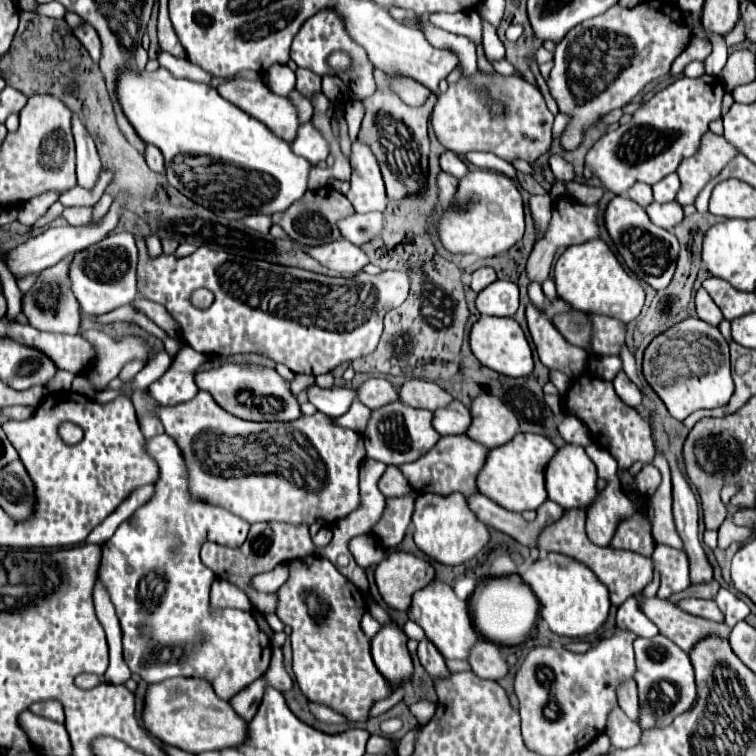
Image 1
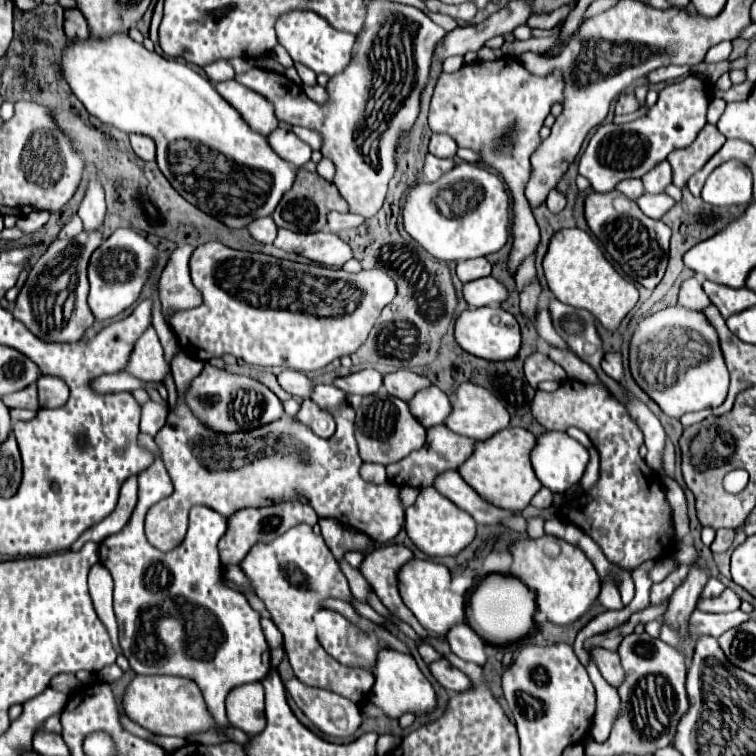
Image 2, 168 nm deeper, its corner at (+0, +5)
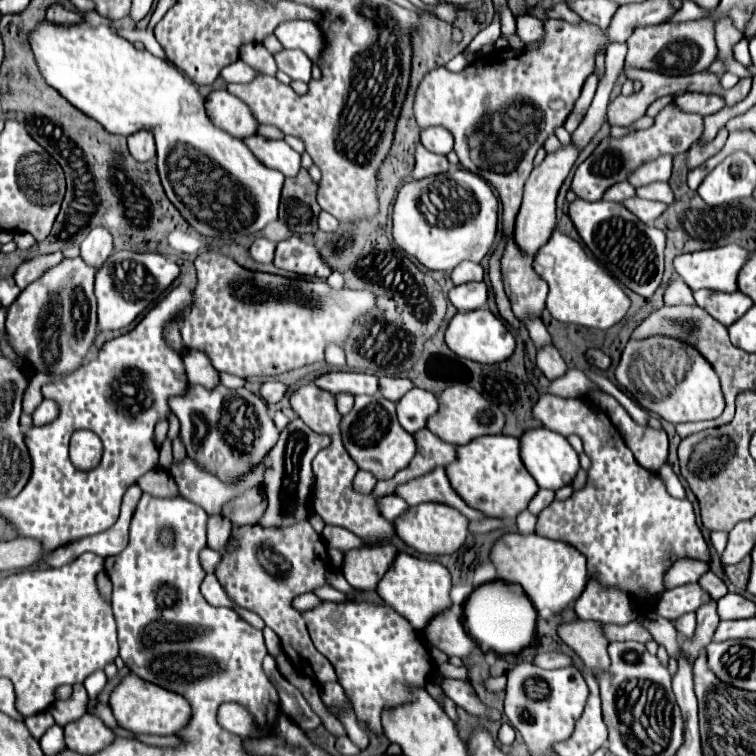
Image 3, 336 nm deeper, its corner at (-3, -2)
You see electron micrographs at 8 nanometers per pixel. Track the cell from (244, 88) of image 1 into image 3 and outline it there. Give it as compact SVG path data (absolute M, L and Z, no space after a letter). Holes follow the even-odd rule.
M228 90L210 92L204 104L212 124L222 128L224 132L232 134L234 138L248 138L256 134L258 122L252 120L248 108L240 98L232 96Z

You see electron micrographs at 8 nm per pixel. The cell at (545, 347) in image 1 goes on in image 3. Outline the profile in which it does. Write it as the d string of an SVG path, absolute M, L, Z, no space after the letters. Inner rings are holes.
M590 392L592 402L610 416L612 424L622 434L624 442L632 450L634 458L640 466L650 472L658 472L668 460L668 436L662 428L650 428L636 424L628 412L608 394Z

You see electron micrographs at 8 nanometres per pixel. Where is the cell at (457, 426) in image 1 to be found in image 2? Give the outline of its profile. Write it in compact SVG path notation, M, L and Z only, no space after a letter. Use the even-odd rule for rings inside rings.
M433 385L431 389L423 389L421 393L417 393L417 397L409 401L409 407L413 409L413 415L421 421L421 425L425 425L427 429L443 425L453 411L449 397Z

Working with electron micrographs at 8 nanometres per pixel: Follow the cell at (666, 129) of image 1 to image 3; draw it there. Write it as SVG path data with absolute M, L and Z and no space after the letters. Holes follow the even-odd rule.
M668 104L658 116L654 126L650 126L648 130L638 130L634 134L628 134L624 138L604 138L598 148L576 168L570 190L586 202L596 202L602 198L604 190L610 188L610 184L622 182L626 180L628 172L632 168L638 168L640 164L654 160L654 156L662 156L662 154L682 154L686 152L694 142L698 142L700 134L704 130L704 122L702 116L698 114L688 114L678 110L674 104Z

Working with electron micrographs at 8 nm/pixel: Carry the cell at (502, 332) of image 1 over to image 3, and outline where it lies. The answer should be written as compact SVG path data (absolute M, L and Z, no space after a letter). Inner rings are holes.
M478 308L472 312L464 312L464 314L458 312L448 322L448 328L444 332L444 340L454 354L458 354L460 358L470 358L470 360L480 362L480 364L502 362L502 360L512 356L514 346L516 346L514 336L506 330L504 322L500 318L496 318L488 308Z

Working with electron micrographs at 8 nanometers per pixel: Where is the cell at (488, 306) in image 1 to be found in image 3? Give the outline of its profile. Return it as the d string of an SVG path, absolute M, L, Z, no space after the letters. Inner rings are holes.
M484 282L460 284L448 292L448 300L456 306L458 312L470 312L482 308L486 306L486 298L488 298L488 288Z

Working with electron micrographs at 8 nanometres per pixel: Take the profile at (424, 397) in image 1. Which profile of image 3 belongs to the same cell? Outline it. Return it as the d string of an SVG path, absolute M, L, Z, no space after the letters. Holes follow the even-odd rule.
M384 376L380 378L380 392L384 398L396 402L400 400L400 396L404 396L414 384L408 380L408 378L390 378L390 376Z

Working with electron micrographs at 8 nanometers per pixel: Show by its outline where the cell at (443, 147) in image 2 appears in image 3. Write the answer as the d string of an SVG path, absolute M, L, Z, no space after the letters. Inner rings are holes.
M432 126L432 128L424 128L420 132L420 142L430 150L430 152L436 152L436 154L448 154L452 150L452 134L442 128L442 126Z

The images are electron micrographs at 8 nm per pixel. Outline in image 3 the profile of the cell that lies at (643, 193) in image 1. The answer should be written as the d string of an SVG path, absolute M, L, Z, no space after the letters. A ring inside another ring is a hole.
M618 182L618 184L612 184L606 192L604 192L604 200L614 200L614 202L622 202L626 198L632 198L636 192L634 188L628 184L628 182Z

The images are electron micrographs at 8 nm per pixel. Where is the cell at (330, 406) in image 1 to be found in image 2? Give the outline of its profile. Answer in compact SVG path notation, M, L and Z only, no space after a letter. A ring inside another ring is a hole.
M285 369L283 373L277 375L277 379L279 379L279 385L285 391L289 391L291 395L295 395L295 397L309 399L313 395L313 381L305 373L299 373L299 371L293 371L293 369Z

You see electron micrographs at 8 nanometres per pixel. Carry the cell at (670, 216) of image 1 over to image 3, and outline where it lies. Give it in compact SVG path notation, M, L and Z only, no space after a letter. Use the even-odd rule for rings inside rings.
M628 198L622 202L638 220L642 220L644 224L654 222L666 208L666 204L662 202L654 202L654 200L642 200L642 198Z

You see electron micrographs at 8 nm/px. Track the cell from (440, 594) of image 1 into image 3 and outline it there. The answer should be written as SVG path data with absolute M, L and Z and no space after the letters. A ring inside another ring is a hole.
M398 552L386 574L378 582L376 592L386 604L396 608L416 630L422 630L434 614L450 608L450 572L440 562L418 560L416 556Z

